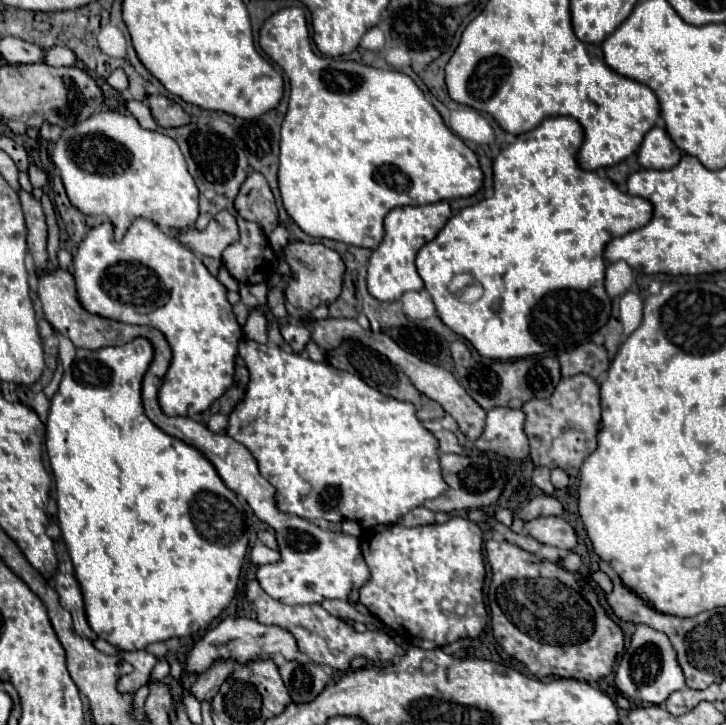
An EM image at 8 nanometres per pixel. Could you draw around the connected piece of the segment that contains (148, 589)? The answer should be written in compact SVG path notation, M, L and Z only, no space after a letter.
M135 338L129 344L113 346L113 348L99 348L99 350L77 350L73 364L65 370L63 380L59 384L57 394L51 400L51 410L47 418L47 436L45 446L49 454L49 462L55 476L57 486L57 506L59 506L59 524L63 532L63 540L67 544L69 556L75 566L75 576L81 584L85 598L85 610L89 616L91 628L97 632L99 638L107 640L109 644L121 650L143 650L149 644L165 642L175 636L191 636L211 624L223 608L231 602L237 590L239 572L243 566L243 558L247 552L247 532L243 520L243 508L235 492L231 492L225 482L219 478L215 466L191 444L165 434L157 428L145 414L141 402L141 382L143 376L153 360L153 344L147 338Z

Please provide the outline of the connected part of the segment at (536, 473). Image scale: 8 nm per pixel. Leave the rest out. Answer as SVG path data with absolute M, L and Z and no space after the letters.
M535 466L533 468L533 484L537 486L537 488L541 488L545 494L553 494L553 484L549 482L549 474L551 474L551 470L549 468L545 468L545 466Z

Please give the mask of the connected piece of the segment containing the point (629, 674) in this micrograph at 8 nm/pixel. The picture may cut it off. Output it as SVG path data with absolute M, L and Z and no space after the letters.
M645 624L635 626L635 634L631 638L629 648L625 650L617 672L615 672L615 684L623 696L629 700L643 700L649 704L661 704L669 698L671 692L685 688L685 676L677 660L677 652L671 644L671 640Z

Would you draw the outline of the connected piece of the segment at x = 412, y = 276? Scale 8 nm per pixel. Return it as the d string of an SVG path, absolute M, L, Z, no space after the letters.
M447 202L427 206L401 206L393 208L385 216L385 238L373 250L367 270L367 288L373 298L377 298L379 302L395 302L405 292L419 292L423 288L423 280L415 268L415 256L423 244L431 242L439 234L439 230L447 224L449 216L451 208Z

